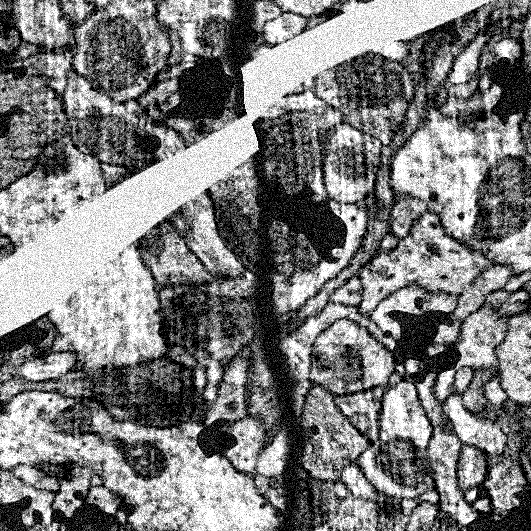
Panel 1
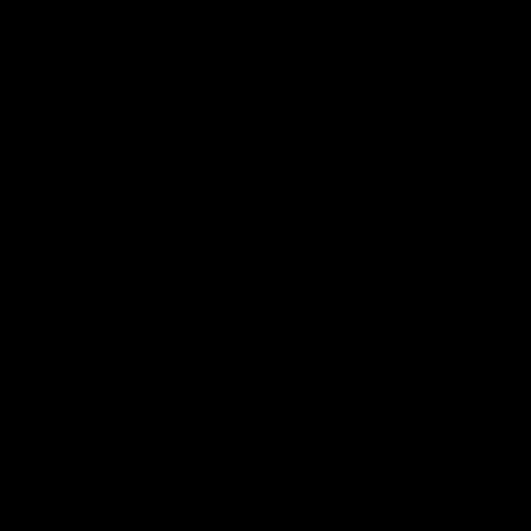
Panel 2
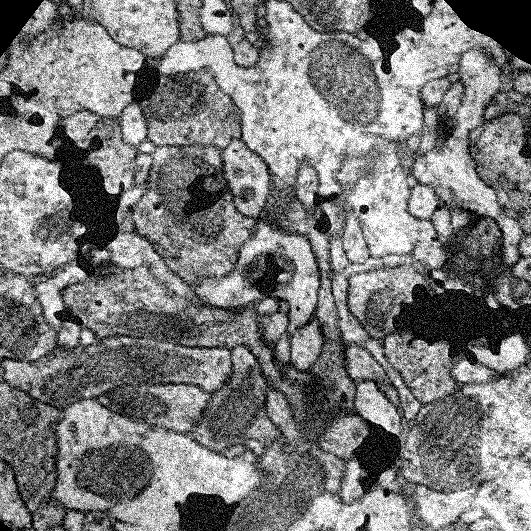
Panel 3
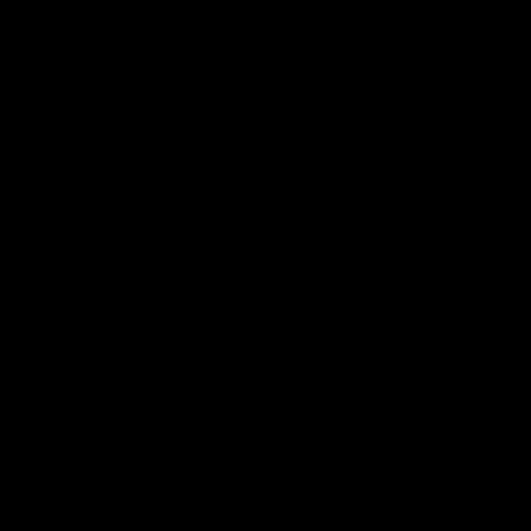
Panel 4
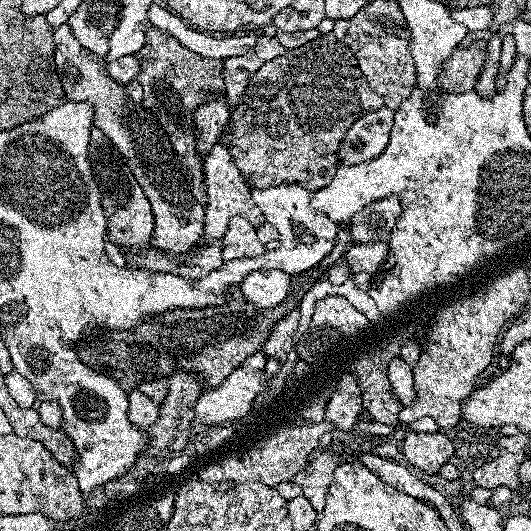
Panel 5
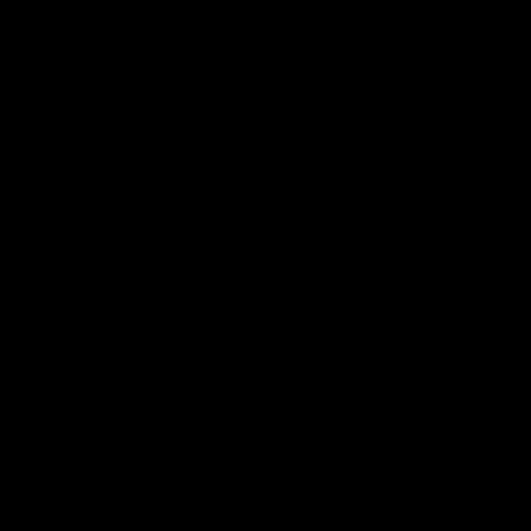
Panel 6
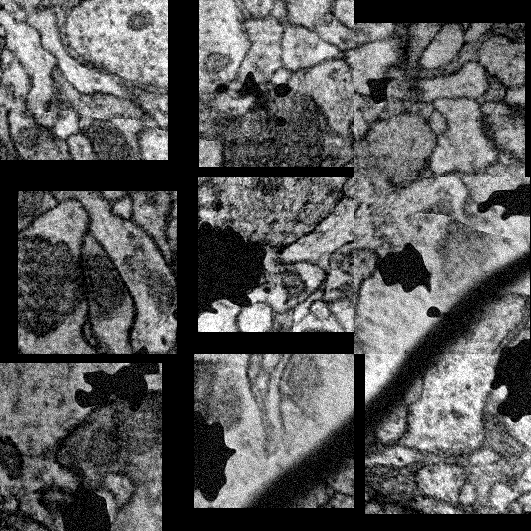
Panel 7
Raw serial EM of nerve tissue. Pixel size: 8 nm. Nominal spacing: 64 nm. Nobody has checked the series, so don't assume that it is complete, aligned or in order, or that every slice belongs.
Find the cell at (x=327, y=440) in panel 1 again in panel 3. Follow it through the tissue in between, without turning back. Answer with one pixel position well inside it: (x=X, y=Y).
(x=426, y=366)

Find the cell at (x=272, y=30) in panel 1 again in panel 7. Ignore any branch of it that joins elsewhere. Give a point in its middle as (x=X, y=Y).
(x=301, y=49)

